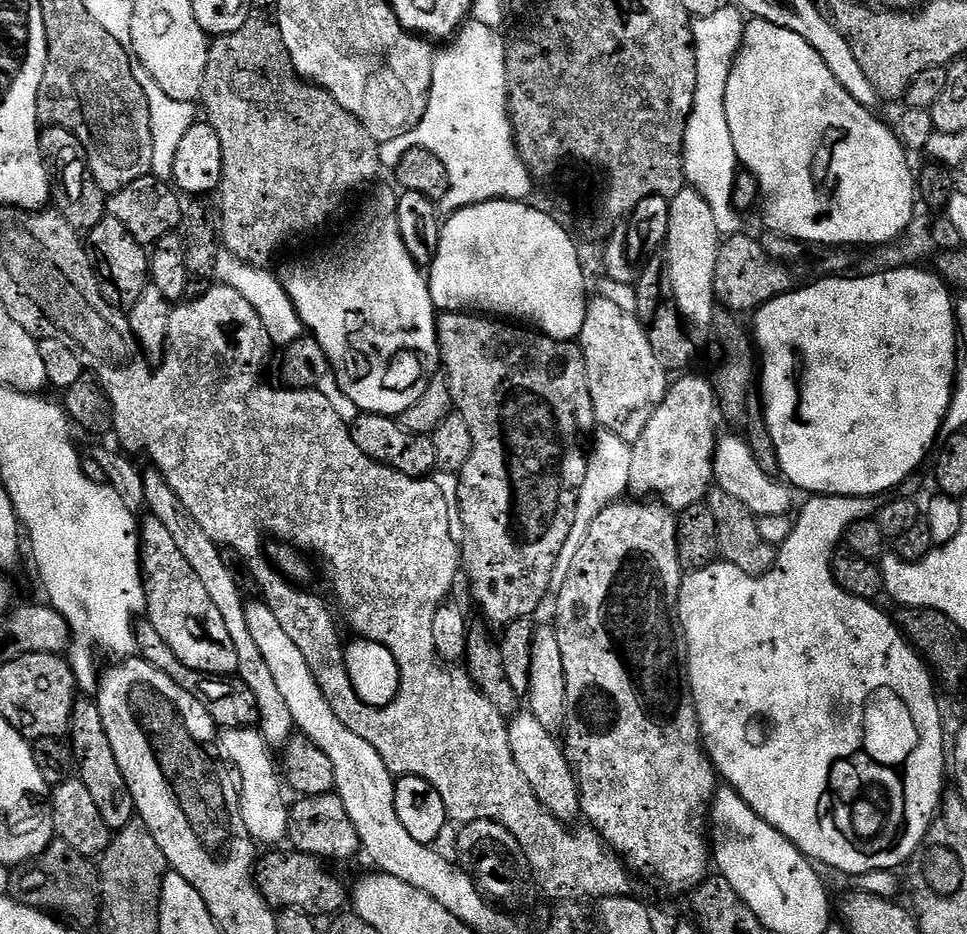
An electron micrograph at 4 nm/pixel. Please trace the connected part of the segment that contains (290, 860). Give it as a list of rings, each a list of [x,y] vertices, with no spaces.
[[[280,850],[265,851],[268,853],[265,856],[263,853],[254,865],[256,888],[272,909],[293,908],[302,910],[307,916],[321,918],[320,916],[331,917],[339,913],[349,903],[350,892],[346,884],[344,888],[343,882],[319,856],[307,856],[306,853],[295,850],[276,851]]]

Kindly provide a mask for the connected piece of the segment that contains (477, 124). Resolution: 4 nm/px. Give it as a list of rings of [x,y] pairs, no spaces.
[[[469,19],[447,45],[449,48],[433,55],[432,89],[422,122],[418,122],[414,130],[381,144],[379,148],[380,165],[386,170],[394,170],[402,156],[412,148],[421,148],[438,157],[442,166],[446,166],[448,175],[448,193],[438,201],[439,211],[444,214],[457,212],[472,204],[485,204],[488,200],[524,202],[532,192],[534,177],[518,154],[512,133],[512,119],[508,116],[508,50],[506,40],[500,35],[497,29]]]

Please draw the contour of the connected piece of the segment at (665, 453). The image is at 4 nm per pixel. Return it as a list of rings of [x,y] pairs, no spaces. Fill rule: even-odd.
[[[692,374],[681,375],[669,383],[666,398],[654,410],[650,422],[646,422],[642,438],[632,445],[628,483],[633,497],[648,498],[651,492],[657,492],[657,497],[676,514],[701,503],[713,487],[714,454],[722,425],[720,402],[711,379],[707,375],[688,375]]]

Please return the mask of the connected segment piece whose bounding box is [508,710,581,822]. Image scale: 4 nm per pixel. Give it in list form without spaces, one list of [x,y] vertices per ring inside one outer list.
[[[520,710],[508,720],[510,734],[510,754],[514,754],[514,762],[518,762],[518,770],[526,774],[526,782],[530,782],[530,790],[542,802],[542,806],[554,818],[572,822],[575,816],[581,815],[580,787],[576,781],[576,773],[568,756],[564,752],[561,741],[534,714]]]

